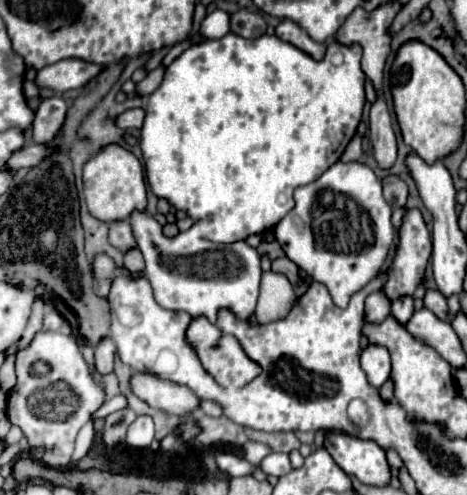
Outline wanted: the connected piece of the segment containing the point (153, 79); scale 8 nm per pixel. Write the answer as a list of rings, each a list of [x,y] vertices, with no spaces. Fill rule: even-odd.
[[[163,65],[155,67],[153,71],[149,71],[149,73],[147,73],[147,77],[145,77],[141,83],[137,83],[139,95],[141,95],[141,97],[149,97],[149,95],[151,95],[151,93],[161,85],[163,75],[165,75],[165,67],[163,67]]]

